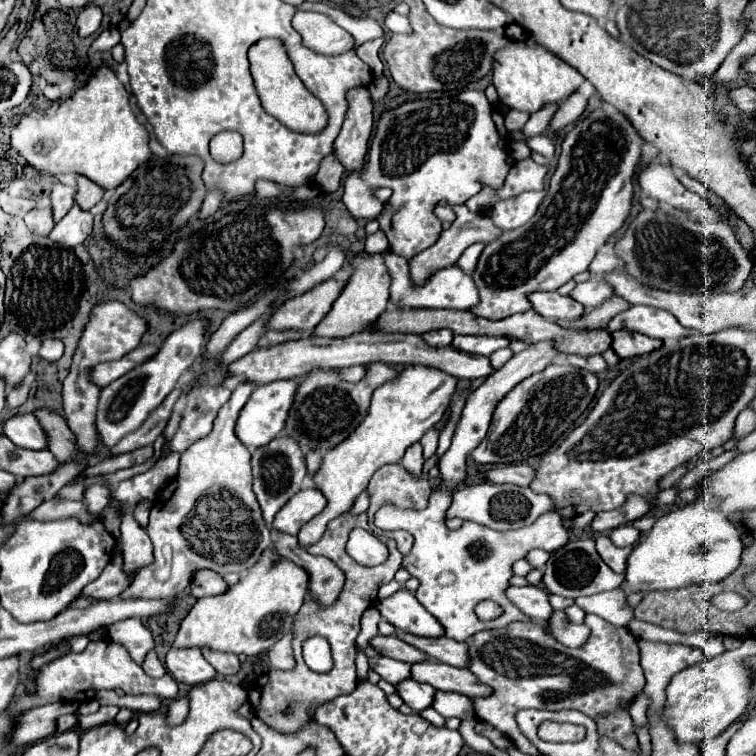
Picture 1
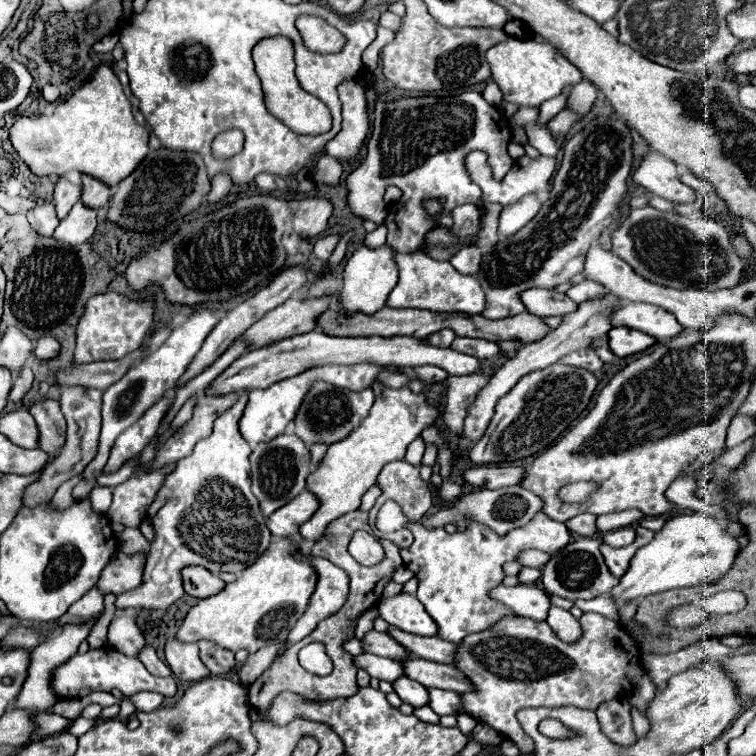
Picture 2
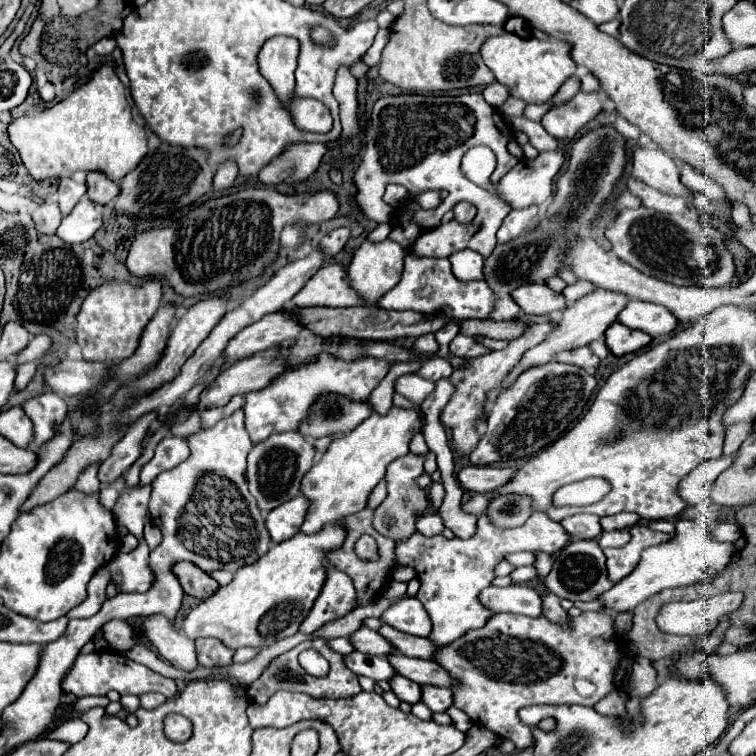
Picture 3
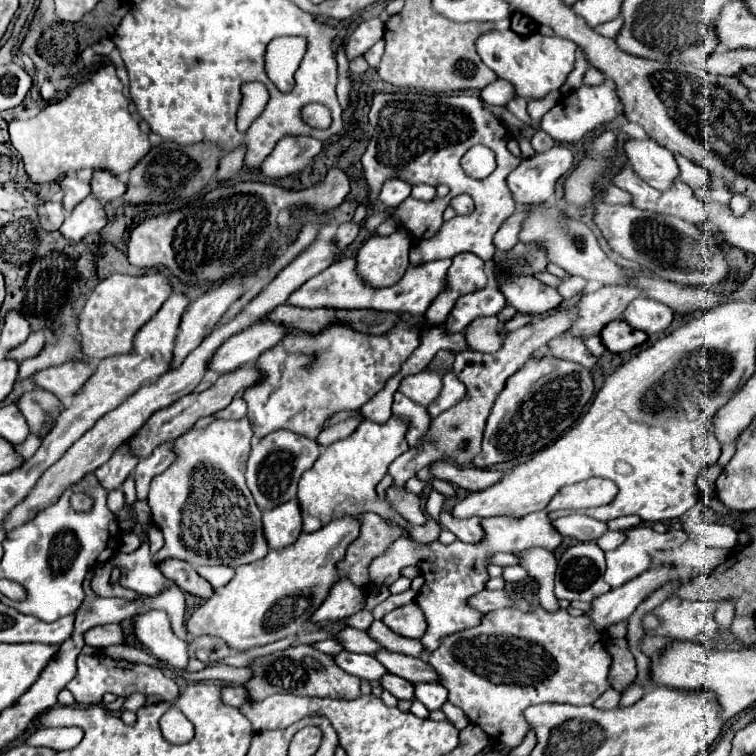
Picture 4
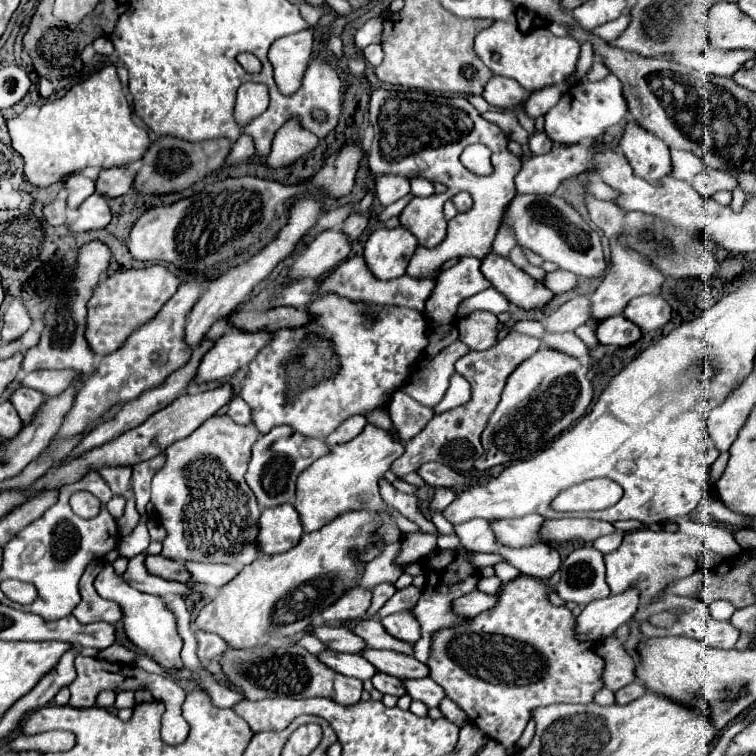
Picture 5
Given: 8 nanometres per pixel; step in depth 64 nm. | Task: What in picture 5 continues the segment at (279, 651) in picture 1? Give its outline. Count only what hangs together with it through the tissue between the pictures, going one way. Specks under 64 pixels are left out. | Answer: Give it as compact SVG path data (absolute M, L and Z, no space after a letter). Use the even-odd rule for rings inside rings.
M352 588L350 592L346 592L336 604L332 604L330 608L326 608L322 612L324 622L332 622L332 620L354 620L354 618L362 618L368 614L368 608L372 604L372 592L364 590L364 588Z

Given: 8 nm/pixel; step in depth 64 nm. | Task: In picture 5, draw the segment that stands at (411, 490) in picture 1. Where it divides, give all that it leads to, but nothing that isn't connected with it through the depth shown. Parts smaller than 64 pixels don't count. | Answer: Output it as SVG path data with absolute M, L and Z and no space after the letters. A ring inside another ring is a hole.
M580 294L564 302L546 320L548 332L568 332L576 330L580 324L588 322L588 294ZM512 332L488 350L468 352L466 356L462 356L456 362L456 372L462 374L472 384L472 398L454 410L436 414L434 420L430 420L428 426L418 436L414 436L412 440L406 442L404 454L392 464L392 470L396 472L396 476L402 478L408 472L414 472L416 468L420 468L420 464L432 462L432 460L452 468L454 472L472 470L474 462L484 454L482 444L480 444L480 434L486 428L486 422L488 422L490 414L494 412L496 404L500 402L500 394L506 386L508 376L516 370L516 366L520 362L530 358L540 346L542 346L542 342L538 338Z

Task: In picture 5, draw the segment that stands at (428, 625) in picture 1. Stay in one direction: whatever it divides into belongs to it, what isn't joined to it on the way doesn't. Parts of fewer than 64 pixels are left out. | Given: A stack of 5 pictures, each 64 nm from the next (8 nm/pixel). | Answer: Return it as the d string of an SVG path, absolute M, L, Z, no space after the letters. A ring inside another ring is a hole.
M410 612L390 614L380 622L384 624L386 632L398 640L404 640L408 644L416 644L416 640L420 640L420 626L418 626L416 618L412 618Z

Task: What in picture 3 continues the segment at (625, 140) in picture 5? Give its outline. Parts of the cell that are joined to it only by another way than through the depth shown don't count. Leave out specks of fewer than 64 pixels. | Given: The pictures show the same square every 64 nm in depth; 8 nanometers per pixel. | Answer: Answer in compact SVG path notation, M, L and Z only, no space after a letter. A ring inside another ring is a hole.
M638 146L632 150L632 174L644 184L664 192L664 194L690 194L690 190L680 184L678 166L672 156L660 148Z

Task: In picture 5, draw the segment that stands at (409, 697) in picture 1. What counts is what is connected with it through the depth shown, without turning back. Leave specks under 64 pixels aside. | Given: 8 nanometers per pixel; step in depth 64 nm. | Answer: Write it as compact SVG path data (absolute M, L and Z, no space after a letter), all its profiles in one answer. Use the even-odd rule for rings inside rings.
M376 672L376 674L372 676L372 686L374 686L378 692L382 692L382 694L392 694L392 696L402 696L402 694L406 694L406 690L404 690L404 686L400 684L398 678L392 678L392 676L382 674L382 672Z

